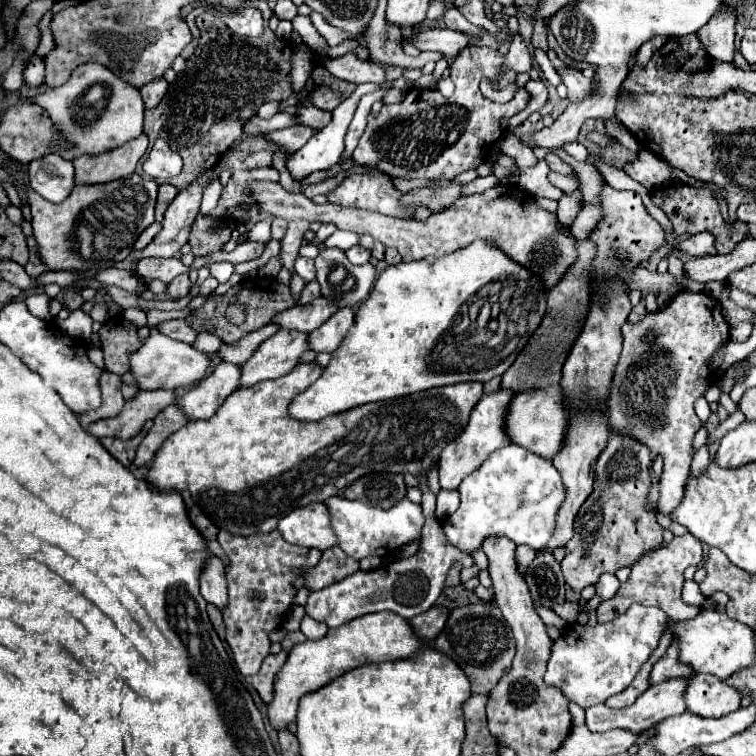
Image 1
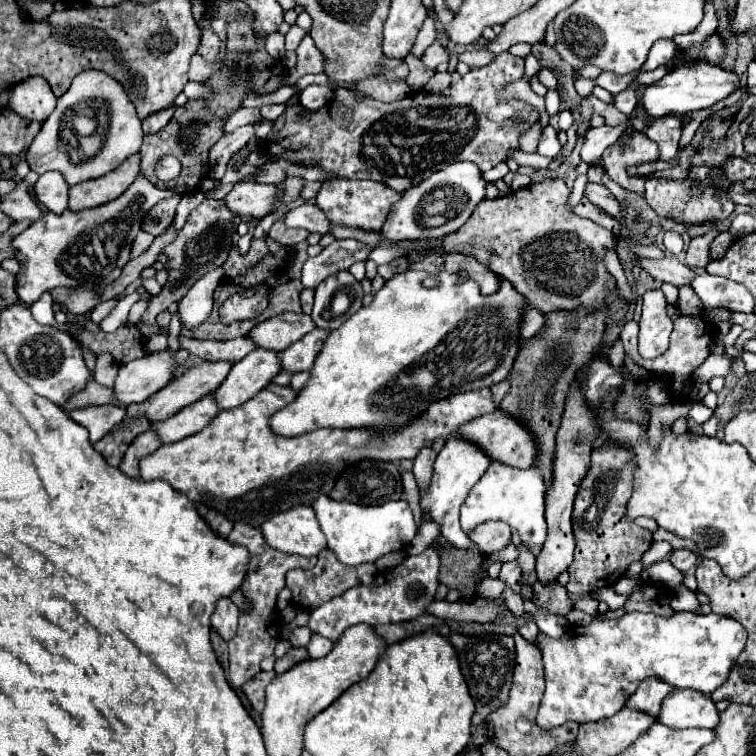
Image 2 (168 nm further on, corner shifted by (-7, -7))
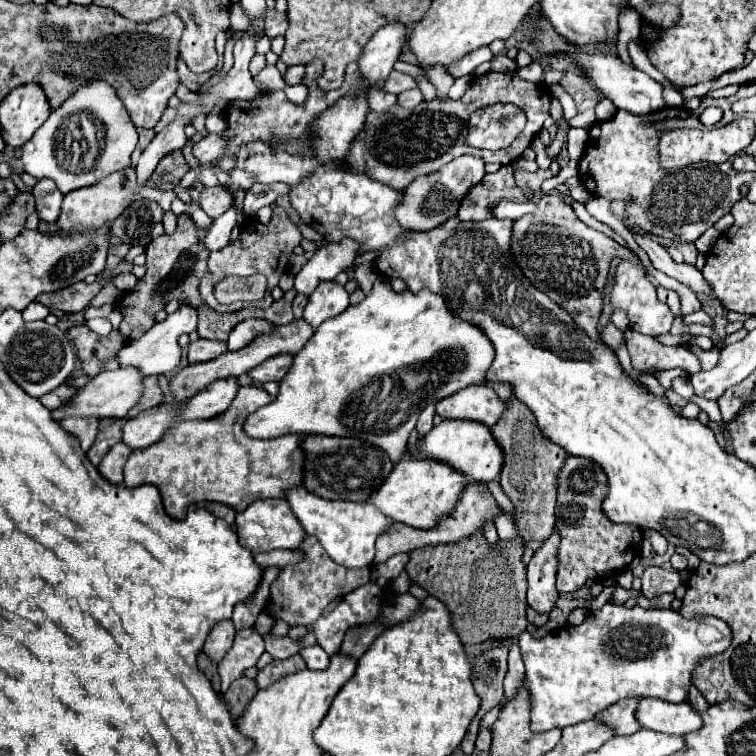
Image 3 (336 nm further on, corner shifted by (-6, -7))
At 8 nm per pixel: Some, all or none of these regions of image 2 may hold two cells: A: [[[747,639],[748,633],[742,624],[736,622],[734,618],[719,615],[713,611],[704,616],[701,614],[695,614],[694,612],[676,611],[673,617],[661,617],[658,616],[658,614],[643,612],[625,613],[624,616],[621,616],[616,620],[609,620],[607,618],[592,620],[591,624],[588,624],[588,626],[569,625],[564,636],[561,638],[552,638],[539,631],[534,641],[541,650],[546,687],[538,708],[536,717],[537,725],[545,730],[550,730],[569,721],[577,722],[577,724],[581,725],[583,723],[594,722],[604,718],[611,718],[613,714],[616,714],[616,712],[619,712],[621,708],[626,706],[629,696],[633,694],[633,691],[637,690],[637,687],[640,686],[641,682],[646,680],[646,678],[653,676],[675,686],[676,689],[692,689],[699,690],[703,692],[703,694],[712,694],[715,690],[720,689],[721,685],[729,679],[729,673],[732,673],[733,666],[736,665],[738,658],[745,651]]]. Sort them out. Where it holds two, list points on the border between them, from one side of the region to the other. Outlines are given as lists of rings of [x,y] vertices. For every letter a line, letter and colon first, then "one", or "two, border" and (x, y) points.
A: one

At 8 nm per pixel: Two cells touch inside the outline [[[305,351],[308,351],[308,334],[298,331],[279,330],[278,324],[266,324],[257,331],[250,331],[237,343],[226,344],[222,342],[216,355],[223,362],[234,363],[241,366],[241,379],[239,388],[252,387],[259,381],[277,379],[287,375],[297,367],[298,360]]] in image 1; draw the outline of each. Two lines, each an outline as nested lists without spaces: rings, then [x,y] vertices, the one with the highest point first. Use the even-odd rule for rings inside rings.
[[[266,324],[265,327],[260,327],[257,331],[250,331],[250,334],[244,335],[237,343],[226,344],[222,342],[216,355],[223,362],[242,366],[242,363],[245,363],[254,351],[257,351],[258,346],[265,342],[265,339],[278,331],[278,324]]]
[[[279,330],[265,339],[257,351],[242,363],[239,388],[252,387],[259,381],[287,375],[297,367],[305,351],[308,351],[308,334]]]

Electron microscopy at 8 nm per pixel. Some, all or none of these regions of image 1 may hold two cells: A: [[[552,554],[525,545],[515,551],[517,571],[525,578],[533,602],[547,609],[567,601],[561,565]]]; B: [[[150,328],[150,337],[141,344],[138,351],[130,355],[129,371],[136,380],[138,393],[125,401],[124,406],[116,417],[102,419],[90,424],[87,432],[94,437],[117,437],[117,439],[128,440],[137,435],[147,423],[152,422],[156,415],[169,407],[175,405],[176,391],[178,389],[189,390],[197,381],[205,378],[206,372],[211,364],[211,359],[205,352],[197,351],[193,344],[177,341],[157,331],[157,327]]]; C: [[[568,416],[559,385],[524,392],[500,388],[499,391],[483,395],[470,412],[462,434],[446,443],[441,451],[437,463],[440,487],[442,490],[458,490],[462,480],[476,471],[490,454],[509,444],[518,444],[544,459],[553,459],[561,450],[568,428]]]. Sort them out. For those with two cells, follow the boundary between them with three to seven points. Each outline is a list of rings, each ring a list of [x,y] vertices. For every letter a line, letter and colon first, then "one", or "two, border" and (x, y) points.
A: two, border (538, 551), (526, 568), (525, 577)
B: two, border (139, 390), (158, 388), (174, 390)
C: two, border (515, 392), (509, 401), (504, 417), (505, 435), (509, 443)

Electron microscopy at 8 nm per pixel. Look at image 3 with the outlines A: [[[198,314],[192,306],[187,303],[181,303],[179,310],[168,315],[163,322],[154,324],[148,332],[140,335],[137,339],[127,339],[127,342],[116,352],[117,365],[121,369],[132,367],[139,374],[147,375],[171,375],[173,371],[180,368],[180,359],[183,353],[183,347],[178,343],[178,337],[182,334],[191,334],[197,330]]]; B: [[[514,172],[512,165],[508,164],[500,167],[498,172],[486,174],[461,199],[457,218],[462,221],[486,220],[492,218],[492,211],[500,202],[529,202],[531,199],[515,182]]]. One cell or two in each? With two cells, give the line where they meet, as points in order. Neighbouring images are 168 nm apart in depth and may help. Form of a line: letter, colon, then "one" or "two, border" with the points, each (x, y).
A: one
B: one

